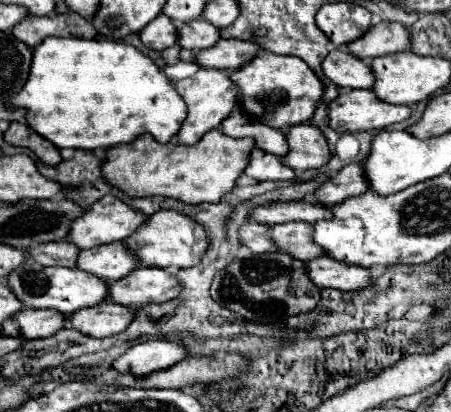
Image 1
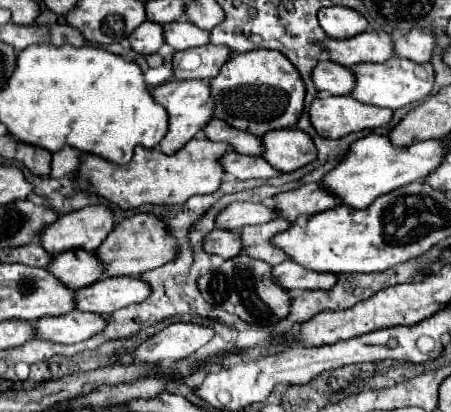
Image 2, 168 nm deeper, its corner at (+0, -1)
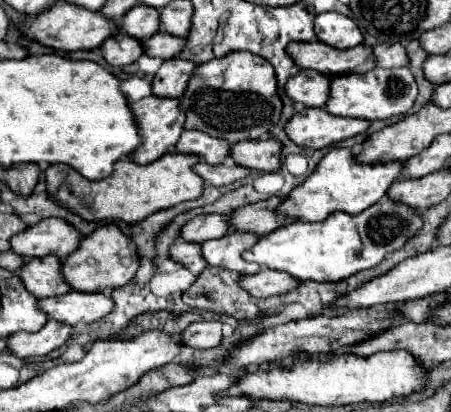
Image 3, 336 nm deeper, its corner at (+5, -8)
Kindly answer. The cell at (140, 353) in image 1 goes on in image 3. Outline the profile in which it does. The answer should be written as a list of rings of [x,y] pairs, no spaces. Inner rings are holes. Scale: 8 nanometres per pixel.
[[[203,320],[203,322],[193,322],[185,334],[181,336],[181,342],[191,348],[215,348],[221,342],[221,326],[223,322],[219,320]]]

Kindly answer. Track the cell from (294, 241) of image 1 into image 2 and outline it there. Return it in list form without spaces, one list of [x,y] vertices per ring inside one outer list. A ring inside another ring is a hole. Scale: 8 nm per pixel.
[[[276,217],[270,223],[262,223],[262,225],[248,225],[244,227],[242,233],[242,243],[244,243],[244,251],[250,257],[262,259],[270,265],[280,265],[286,255],[282,253],[282,249],[274,249],[274,245],[270,245],[270,237],[274,237],[274,233],[280,233],[282,229],[288,229],[292,223]]]

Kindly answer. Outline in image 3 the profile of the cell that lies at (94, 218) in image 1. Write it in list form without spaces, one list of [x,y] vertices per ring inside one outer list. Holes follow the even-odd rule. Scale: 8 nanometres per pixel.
[[[45,218],[33,226],[27,226],[25,232],[13,236],[11,250],[25,258],[39,256],[59,256],[65,258],[77,250],[81,234],[61,218]]]

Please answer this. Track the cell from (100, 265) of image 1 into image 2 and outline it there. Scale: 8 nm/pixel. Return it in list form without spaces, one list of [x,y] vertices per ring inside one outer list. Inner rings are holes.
[[[72,249],[66,253],[54,255],[48,267],[66,287],[78,291],[94,281],[102,279],[106,269],[96,253],[88,253],[82,249]]]

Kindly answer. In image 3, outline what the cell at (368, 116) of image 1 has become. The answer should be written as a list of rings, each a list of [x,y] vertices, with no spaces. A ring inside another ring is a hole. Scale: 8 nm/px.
[[[305,108],[293,114],[285,124],[285,134],[301,148],[321,150],[335,142],[347,140],[369,128],[365,120],[329,116],[323,108]]]

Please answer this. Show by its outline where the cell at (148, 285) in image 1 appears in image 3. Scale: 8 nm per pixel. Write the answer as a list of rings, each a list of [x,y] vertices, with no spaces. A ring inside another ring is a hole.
[[[71,290],[63,296],[55,296],[55,298],[41,298],[37,300],[41,312],[45,312],[49,318],[61,322],[61,324],[69,324],[69,326],[77,326],[77,324],[91,324],[101,320],[103,316],[107,316],[113,308],[113,300],[105,294],[85,294],[85,292],[77,292]]]

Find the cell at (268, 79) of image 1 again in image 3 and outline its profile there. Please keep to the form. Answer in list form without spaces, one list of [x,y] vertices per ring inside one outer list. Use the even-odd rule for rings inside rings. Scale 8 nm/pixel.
[[[231,52],[229,56],[197,66],[179,104],[185,112],[187,130],[201,130],[229,144],[267,134],[269,126],[277,124],[281,114],[273,66],[251,52]]]

